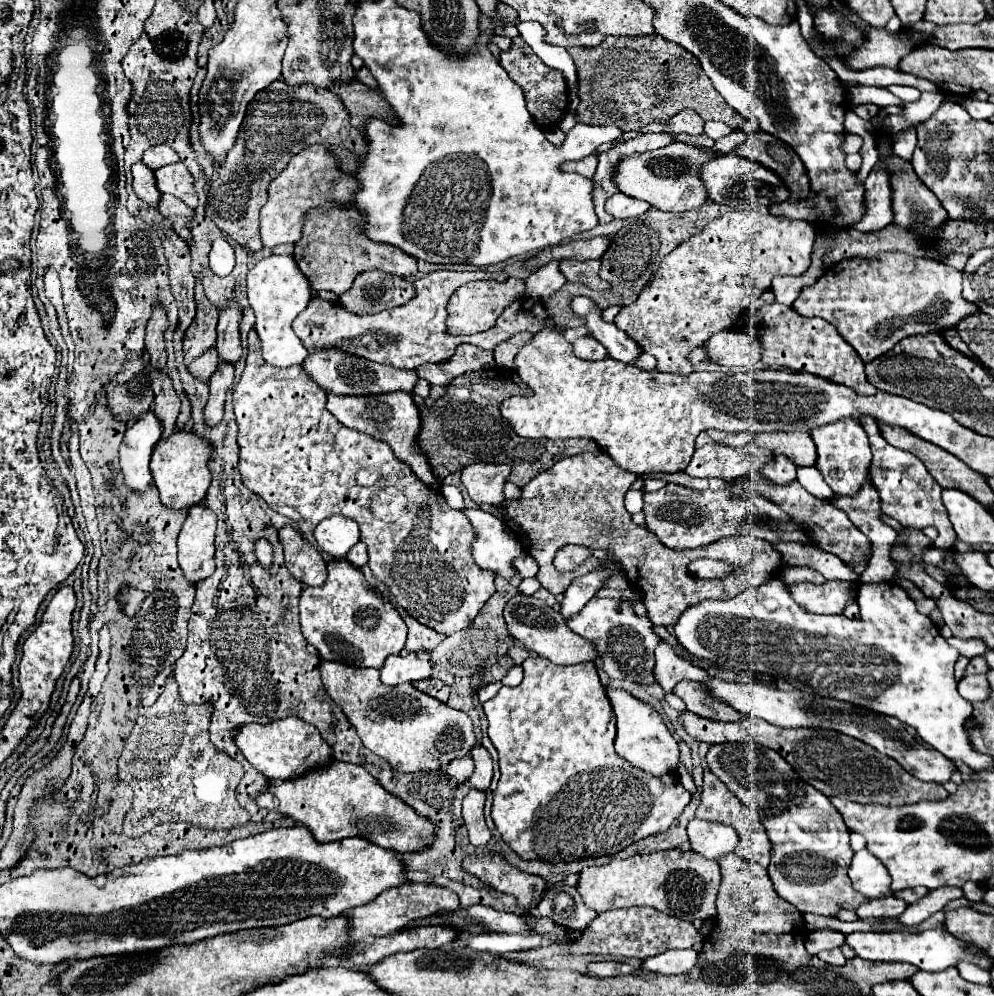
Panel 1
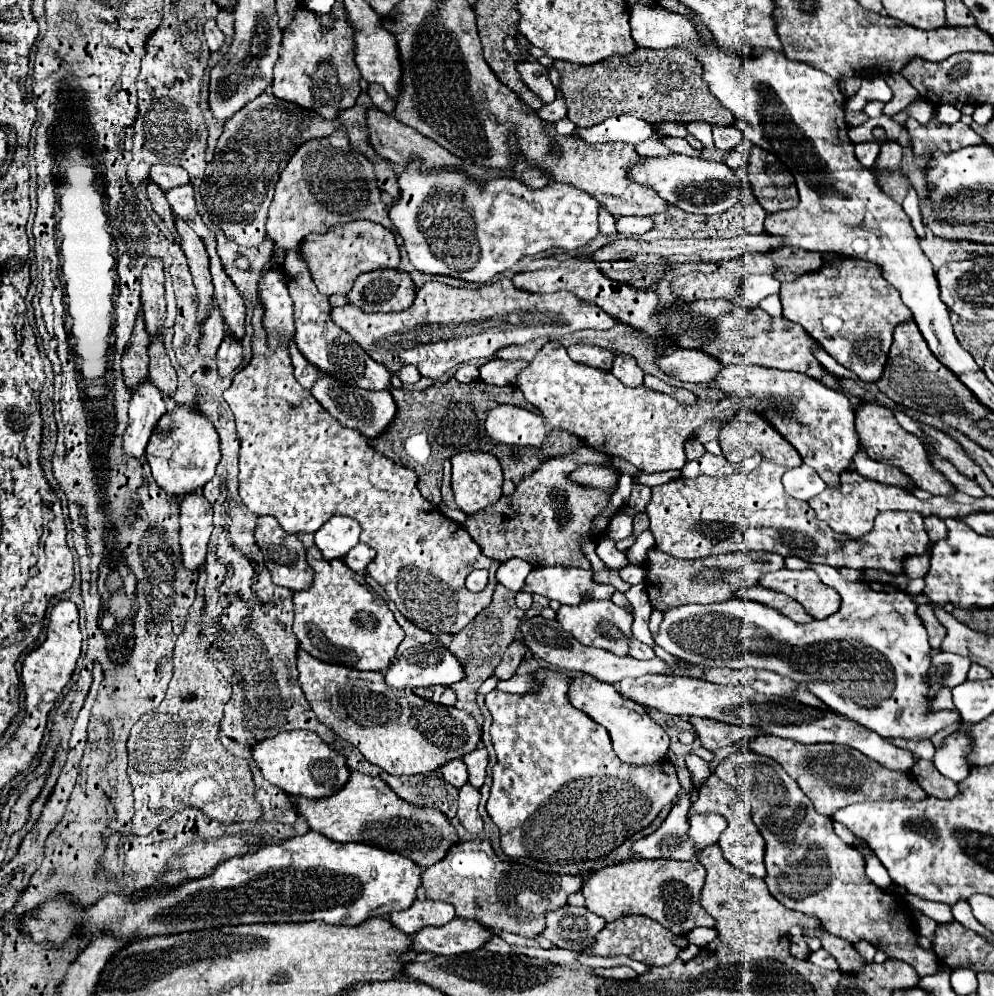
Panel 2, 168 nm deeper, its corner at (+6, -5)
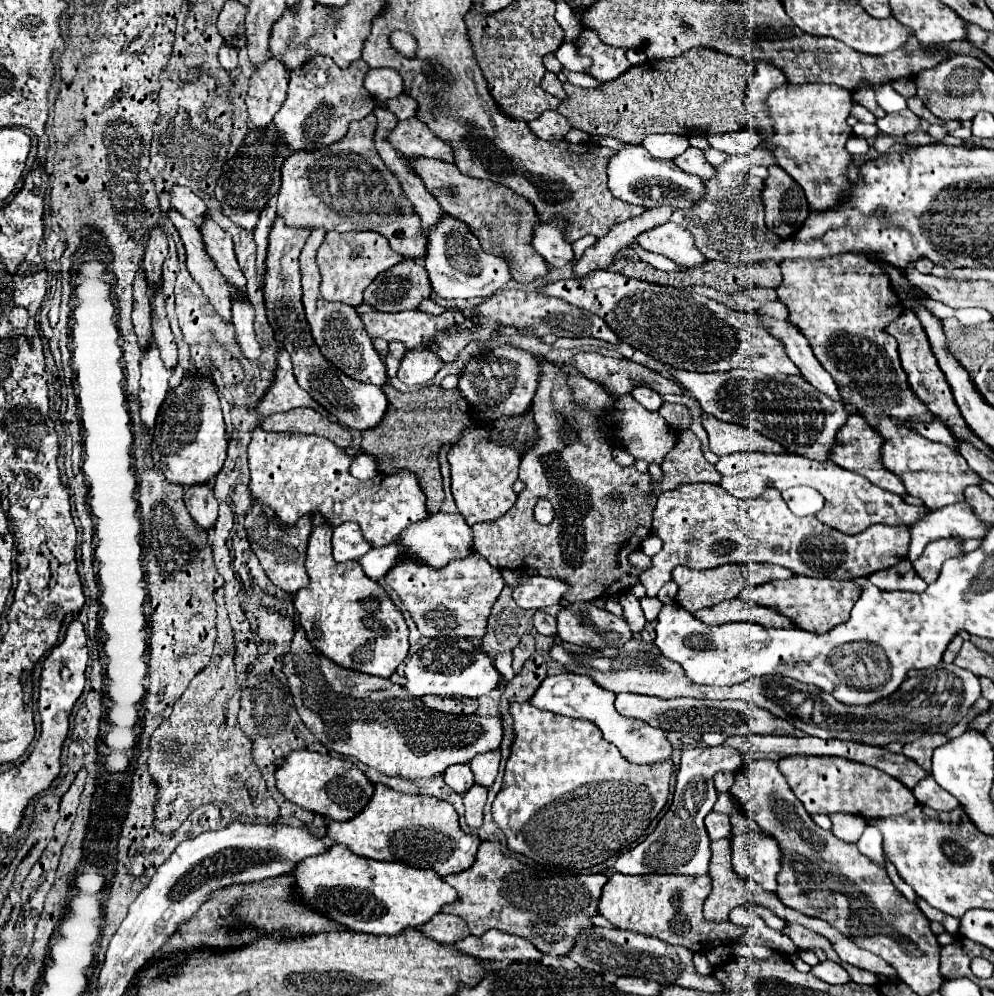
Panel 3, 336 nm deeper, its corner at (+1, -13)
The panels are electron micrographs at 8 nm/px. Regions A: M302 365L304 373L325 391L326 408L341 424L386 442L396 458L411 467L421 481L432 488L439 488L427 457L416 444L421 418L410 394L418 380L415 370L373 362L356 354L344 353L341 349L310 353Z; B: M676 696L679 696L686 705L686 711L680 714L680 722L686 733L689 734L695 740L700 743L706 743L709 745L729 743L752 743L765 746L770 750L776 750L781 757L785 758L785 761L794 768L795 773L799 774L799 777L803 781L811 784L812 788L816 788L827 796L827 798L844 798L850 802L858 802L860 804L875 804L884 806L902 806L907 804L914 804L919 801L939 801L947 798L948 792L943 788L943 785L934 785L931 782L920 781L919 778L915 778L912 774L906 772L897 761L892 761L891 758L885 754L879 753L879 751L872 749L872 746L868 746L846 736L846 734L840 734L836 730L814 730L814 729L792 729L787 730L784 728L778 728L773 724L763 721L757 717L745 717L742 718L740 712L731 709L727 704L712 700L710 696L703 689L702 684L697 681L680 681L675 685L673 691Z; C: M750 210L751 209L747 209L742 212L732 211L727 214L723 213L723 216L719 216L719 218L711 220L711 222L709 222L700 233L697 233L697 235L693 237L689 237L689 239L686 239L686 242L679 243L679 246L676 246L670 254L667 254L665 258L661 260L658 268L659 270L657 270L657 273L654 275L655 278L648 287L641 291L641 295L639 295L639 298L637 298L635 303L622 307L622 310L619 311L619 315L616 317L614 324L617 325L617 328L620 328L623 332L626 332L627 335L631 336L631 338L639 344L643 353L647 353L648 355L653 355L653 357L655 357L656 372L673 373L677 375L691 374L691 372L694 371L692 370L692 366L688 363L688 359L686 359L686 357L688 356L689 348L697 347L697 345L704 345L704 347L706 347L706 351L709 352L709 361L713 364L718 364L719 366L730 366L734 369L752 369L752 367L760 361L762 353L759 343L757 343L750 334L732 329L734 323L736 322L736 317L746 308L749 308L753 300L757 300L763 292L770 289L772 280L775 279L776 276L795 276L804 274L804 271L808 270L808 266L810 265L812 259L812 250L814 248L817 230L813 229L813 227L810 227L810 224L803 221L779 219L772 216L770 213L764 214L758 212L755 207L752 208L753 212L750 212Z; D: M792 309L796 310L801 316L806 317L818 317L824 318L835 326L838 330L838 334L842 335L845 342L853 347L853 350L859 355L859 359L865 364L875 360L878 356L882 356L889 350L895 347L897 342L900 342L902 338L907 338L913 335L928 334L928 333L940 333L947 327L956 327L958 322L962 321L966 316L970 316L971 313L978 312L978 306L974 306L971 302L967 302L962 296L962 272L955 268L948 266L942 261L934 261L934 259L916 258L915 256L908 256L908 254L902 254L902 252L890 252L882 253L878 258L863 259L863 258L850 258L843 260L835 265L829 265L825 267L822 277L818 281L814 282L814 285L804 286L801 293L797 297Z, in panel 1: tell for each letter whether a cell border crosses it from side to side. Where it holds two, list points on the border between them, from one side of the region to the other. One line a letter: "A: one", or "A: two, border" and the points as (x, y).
A: two, border (325, 391), (364, 395), (400, 389), (409, 393)
B: two, border (686, 711), (719, 721), (737, 721), (742, 718)
C: two, border (731, 329), (714, 333), (704, 344)
D: one

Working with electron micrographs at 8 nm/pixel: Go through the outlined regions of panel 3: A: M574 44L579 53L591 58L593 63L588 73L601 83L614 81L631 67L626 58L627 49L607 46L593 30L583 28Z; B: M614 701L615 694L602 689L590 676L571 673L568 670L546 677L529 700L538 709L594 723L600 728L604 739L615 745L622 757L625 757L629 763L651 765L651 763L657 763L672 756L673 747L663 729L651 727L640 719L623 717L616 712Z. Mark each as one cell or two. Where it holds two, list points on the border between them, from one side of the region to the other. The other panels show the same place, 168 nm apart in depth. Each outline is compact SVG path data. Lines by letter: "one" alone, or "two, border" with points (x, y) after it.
A: one
B: one

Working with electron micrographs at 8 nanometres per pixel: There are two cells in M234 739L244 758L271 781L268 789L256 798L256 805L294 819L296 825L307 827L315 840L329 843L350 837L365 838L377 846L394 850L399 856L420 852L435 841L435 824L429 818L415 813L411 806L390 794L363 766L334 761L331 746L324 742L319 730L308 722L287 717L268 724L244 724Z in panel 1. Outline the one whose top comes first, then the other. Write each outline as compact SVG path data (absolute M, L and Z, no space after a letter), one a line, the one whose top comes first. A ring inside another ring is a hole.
M296 717L268 724L244 724L234 739L244 758L271 782L303 777L308 771L324 769L334 761L332 748L324 742L319 730Z
M333 761L324 769L308 771L303 777L271 782L268 789L256 798L256 805L261 809L266 808L294 819L296 825L307 827L315 840L321 843L359 837L377 846L394 850L401 856L405 853L420 852L423 848L428 848L430 844L433 844L436 839L435 824L429 818L415 813L411 806L390 794L363 766L348 762Z

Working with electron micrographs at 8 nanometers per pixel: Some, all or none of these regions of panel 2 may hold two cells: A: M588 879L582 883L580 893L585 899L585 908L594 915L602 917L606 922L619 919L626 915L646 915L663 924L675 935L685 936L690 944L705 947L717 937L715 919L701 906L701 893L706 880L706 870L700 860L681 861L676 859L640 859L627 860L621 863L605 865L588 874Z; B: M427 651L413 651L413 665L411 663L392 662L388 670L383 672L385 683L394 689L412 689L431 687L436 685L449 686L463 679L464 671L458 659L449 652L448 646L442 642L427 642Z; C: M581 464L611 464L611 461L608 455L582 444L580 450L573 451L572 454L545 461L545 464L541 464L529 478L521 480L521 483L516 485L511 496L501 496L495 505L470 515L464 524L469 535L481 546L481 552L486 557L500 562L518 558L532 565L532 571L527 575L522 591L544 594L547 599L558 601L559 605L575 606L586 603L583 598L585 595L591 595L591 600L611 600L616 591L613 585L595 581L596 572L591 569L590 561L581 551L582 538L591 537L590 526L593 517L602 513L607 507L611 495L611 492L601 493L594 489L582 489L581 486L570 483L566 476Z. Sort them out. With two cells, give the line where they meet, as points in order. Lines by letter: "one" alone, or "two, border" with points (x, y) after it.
A: two, border (713, 927), (696, 926), (685, 936)
B: one
C: two, border (532, 568), (534, 566), (555, 565), (590, 568)

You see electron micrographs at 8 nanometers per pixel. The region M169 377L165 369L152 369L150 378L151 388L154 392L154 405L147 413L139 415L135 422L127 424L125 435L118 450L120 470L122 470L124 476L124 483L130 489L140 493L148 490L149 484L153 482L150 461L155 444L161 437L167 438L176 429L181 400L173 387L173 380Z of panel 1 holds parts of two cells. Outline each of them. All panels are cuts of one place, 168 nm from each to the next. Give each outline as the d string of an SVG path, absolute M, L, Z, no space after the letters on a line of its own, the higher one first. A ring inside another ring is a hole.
M152 369L150 375L151 388L154 392L152 411L163 424L162 438L167 438L176 429L176 420L181 408L180 397L173 387L173 380L169 377L165 369Z
M149 409L135 422L127 424L118 455L124 483L130 489L143 493L153 482L150 461L155 444L163 435L163 424Z

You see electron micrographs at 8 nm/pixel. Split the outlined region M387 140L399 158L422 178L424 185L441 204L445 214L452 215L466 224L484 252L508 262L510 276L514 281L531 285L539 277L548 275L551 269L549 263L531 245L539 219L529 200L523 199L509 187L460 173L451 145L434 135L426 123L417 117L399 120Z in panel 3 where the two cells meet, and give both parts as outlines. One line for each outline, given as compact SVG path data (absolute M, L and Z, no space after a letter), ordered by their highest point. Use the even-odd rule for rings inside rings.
M417 117L399 120L387 137L388 143L398 153L399 158L411 167L411 160L421 158L436 159L455 164L454 151L445 140L434 135L423 120Z
M421 158L411 160L411 167L441 204L445 214L466 224L484 252L508 262L510 276L514 281L531 285L539 277L548 275L551 269L549 263L531 245L539 219L529 200L523 199L509 187L463 175L456 164Z

